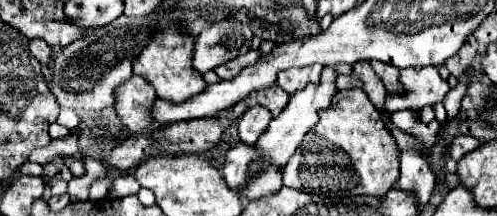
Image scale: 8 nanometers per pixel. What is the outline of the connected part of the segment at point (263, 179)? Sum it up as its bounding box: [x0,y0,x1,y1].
[223,144,283,200]

